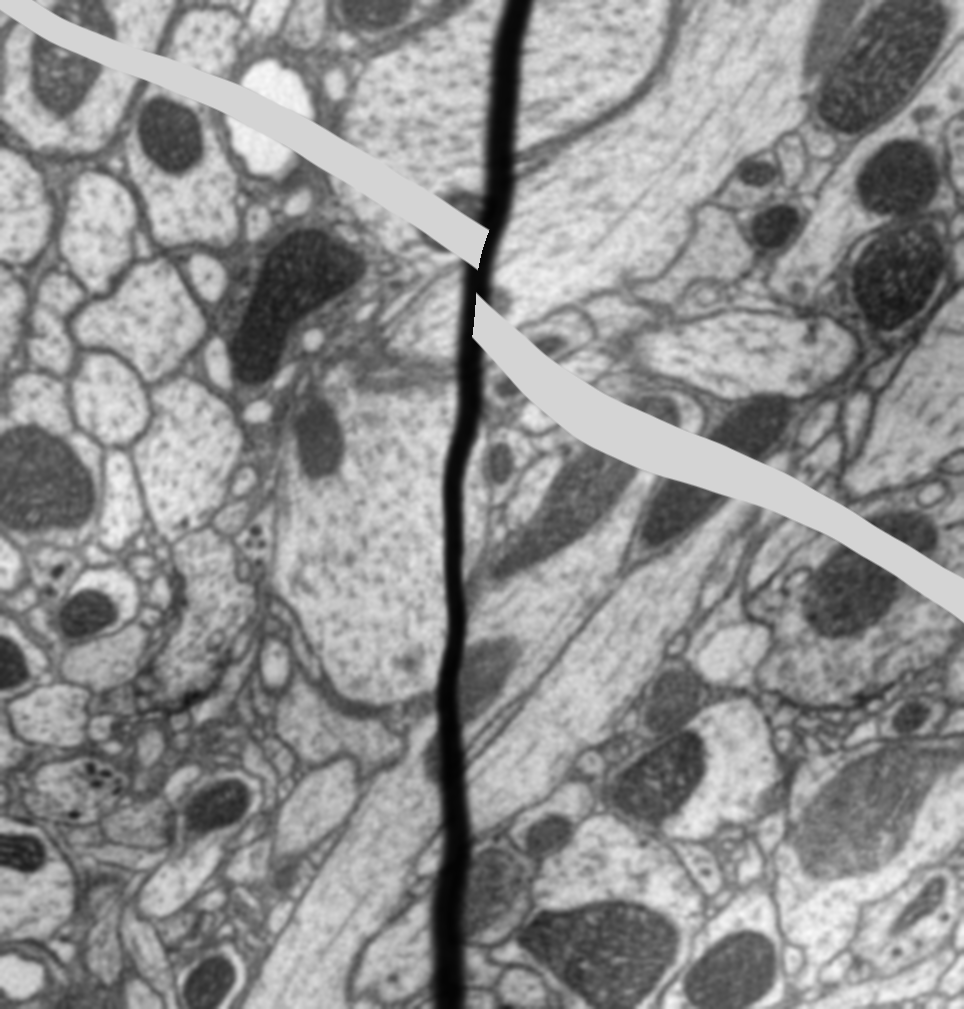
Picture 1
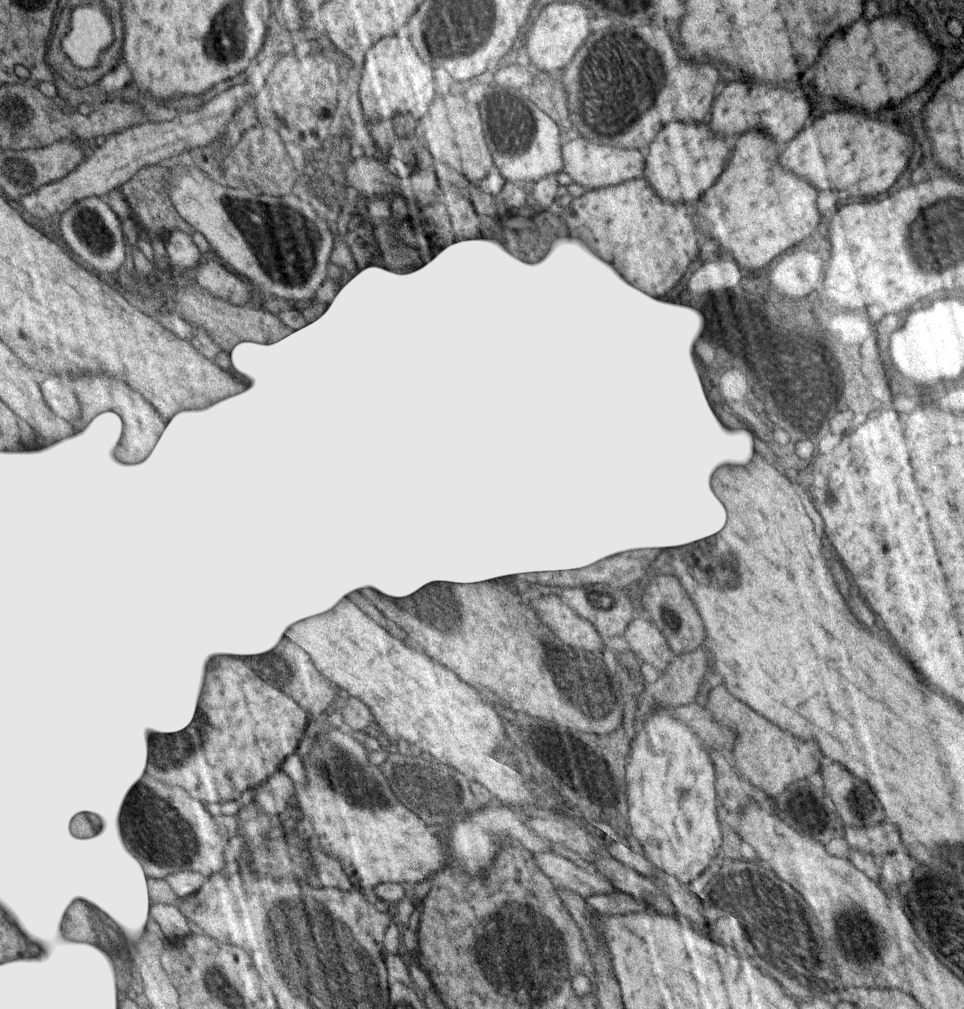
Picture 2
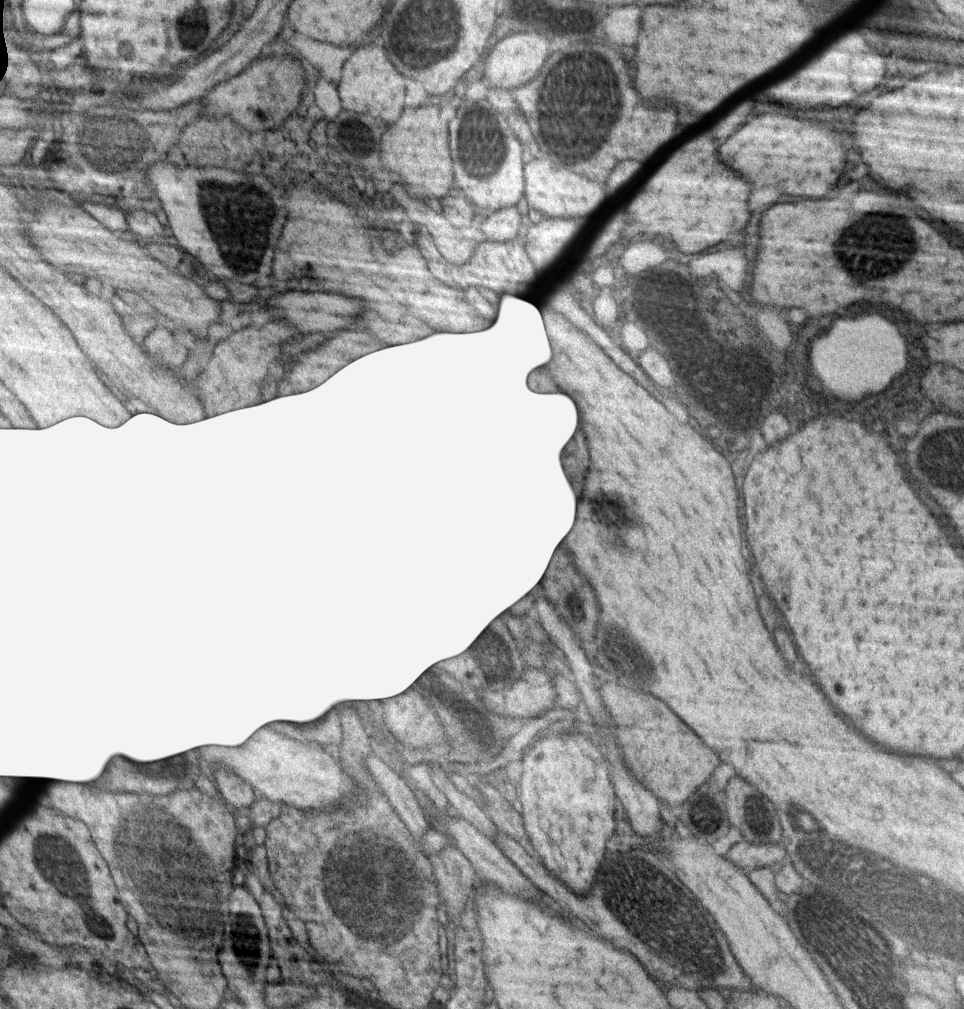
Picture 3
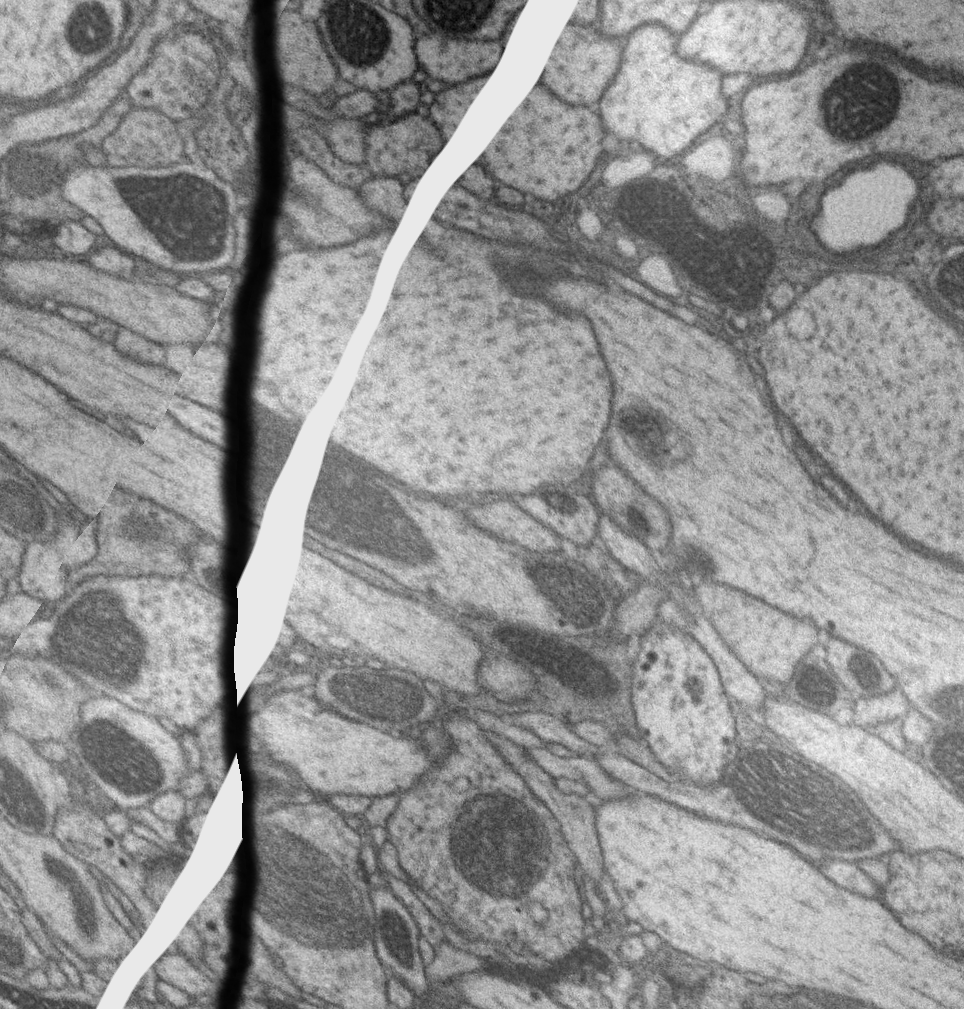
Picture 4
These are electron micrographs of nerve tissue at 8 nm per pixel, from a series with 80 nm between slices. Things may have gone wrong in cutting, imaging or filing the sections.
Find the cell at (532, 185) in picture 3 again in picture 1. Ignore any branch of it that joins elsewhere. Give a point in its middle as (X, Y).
(122, 517)

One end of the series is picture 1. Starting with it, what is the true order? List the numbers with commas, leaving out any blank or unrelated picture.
1, 2, 4, 3

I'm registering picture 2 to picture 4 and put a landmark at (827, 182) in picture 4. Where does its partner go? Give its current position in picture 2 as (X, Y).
(896, 318)

